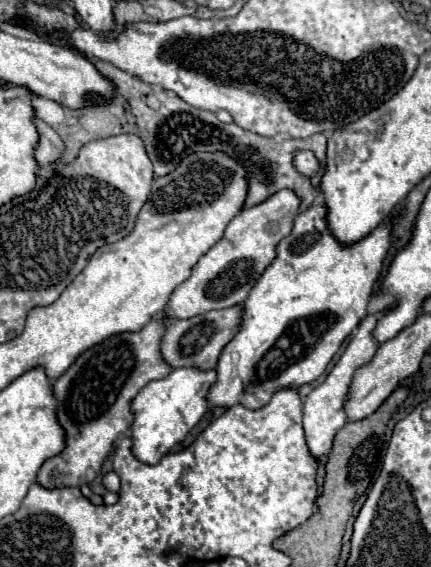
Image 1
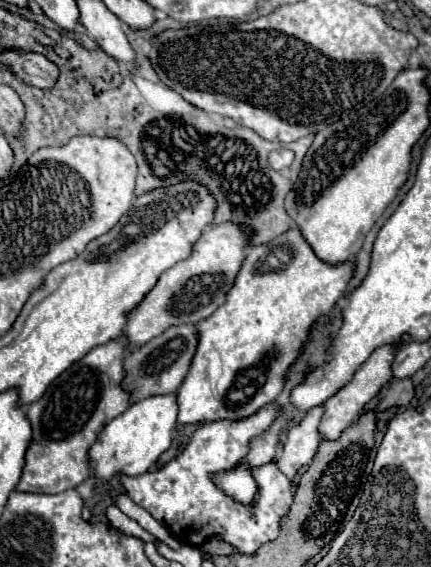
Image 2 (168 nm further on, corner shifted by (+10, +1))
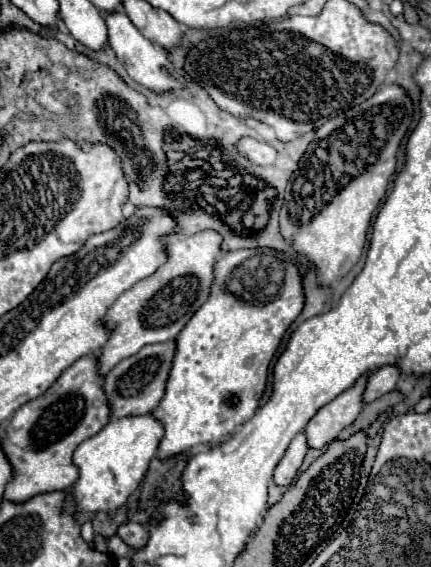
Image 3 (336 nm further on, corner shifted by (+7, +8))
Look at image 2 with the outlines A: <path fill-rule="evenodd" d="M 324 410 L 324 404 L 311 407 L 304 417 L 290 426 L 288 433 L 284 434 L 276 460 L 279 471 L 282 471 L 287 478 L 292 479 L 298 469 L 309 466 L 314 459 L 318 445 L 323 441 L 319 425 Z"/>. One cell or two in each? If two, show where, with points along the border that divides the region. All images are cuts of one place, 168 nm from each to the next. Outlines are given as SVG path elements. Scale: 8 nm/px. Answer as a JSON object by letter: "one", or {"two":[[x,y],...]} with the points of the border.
{"A":"one"}

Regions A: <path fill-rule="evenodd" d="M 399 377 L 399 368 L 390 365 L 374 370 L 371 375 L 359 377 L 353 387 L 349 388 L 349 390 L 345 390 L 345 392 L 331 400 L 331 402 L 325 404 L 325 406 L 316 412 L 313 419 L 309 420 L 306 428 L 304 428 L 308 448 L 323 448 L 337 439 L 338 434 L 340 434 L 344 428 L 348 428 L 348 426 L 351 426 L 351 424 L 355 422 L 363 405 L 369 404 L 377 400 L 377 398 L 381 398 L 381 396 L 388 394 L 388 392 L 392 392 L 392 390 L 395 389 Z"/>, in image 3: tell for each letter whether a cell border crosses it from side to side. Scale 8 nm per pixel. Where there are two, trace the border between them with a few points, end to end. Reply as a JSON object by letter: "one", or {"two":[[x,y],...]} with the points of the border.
{"A":{"two":[[368,375],[361,394],[361,402],[363,404]]}}

